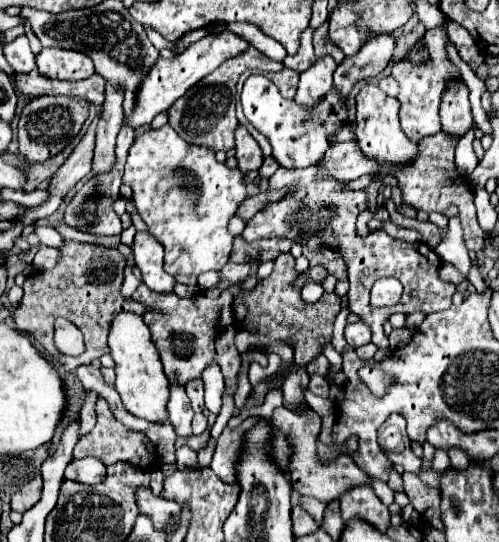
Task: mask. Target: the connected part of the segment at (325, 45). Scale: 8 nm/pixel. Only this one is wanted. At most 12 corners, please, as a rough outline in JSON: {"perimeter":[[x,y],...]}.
{"perimeter":[[327,22],[315,30],[313,46],[317,56],[329,54],[337,64],[343,50],[329,40]]}

